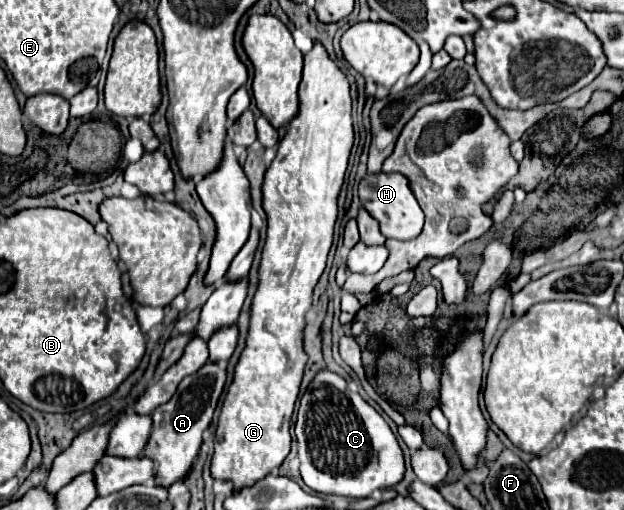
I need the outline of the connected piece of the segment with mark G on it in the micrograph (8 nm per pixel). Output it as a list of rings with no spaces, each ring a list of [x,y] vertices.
[[[316,42],[314,48],[304,56],[304,76],[300,82],[298,98],[298,114],[290,122],[286,136],[278,144],[278,154],[264,176],[262,208],[268,216],[268,238],[262,252],[260,286],[250,310],[252,318],[246,348],[236,364],[234,382],[226,394],[214,434],[214,456],[210,474],[214,480],[232,482],[232,492],[254,486],[258,480],[266,478],[266,474],[276,470],[290,452],[290,420],[294,412],[294,402],[298,398],[304,364],[308,360],[302,346],[304,314],[312,306],[312,290],[320,274],[324,272],[326,256],[332,246],[332,230],[338,216],[336,200],[354,144],[350,86],[340,68],[328,58],[326,48],[320,42]]]

